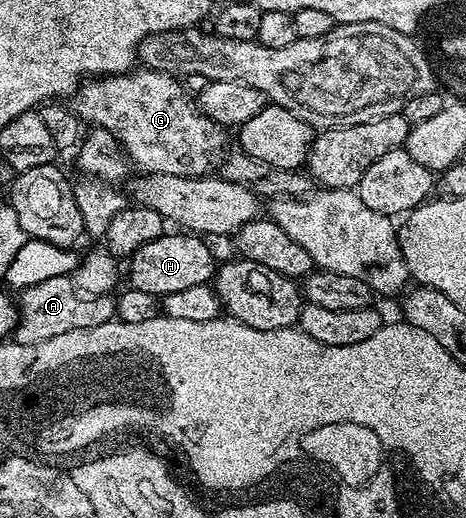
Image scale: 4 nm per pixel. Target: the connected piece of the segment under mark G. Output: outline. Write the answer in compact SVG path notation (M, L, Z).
M133 68L127 74L92 76L75 91L75 98L74 109L81 119L85 123L92 122L88 124L114 135L127 161L141 166L144 174L203 178L213 173L212 165L216 161L217 165L225 153L225 127L206 117L194 101L193 95L185 89L185 83L175 73L165 69Z

